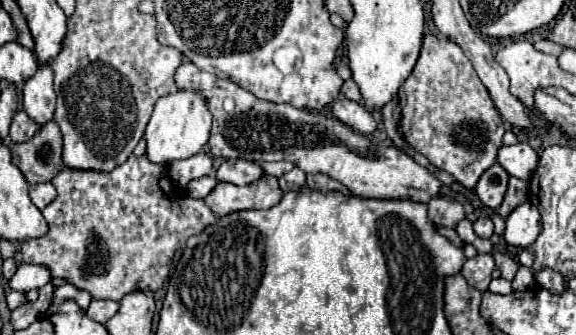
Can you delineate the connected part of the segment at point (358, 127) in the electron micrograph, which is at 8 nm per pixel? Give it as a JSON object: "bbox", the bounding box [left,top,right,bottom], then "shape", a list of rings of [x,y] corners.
{"bbox":[331,98,377,134],"shape":[[[347,98],[335,100],[333,106],[331,106],[331,110],[333,110],[333,116],[337,120],[341,120],[347,126],[351,126],[355,132],[373,134],[377,130],[377,122],[371,116],[371,112],[365,106],[355,104],[353,100],[347,100]]]}

